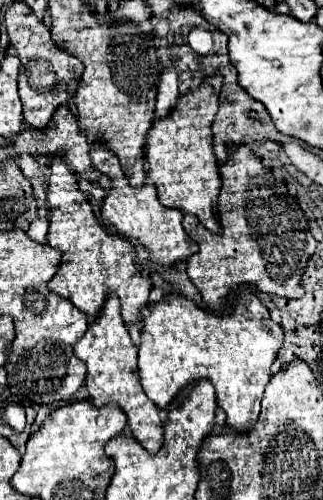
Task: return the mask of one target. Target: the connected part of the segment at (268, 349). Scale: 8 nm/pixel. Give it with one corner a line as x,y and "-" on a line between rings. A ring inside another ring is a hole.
241,289
235,295
235,305
231,313
211,313
195,305
183,295
165,295
157,301
151,311
143,317
141,345
139,345
139,379
147,397
161,409
167,409
171,399
195,379
207,379
215,385
217,403
227,413
227,425
247,433
259,419
259,405
263,391
271,379
271,365
283,345
283,329
269,317
267,307
249,289

